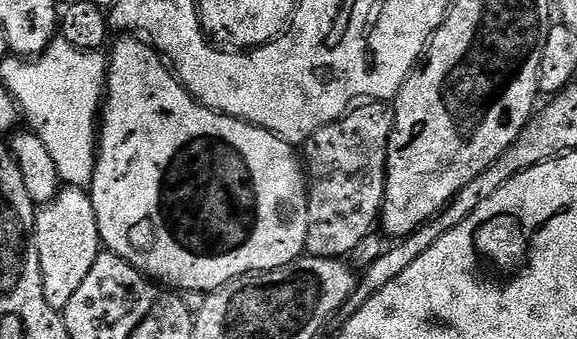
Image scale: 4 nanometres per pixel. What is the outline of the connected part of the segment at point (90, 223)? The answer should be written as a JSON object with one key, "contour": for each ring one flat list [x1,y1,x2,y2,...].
{"contour":[[61,187,56,197,37,211,36,229,32,240,36,243,38,262,42,266,42,290,46,294,46,302,50,302,52,308,62,310,66,306,66,302,70,302,70,298,74,298,78,286,82,286,86,274,90,274,90,266,96,264,98,254,102,250,91,195,82,188]]}

